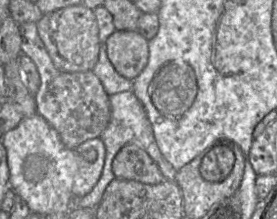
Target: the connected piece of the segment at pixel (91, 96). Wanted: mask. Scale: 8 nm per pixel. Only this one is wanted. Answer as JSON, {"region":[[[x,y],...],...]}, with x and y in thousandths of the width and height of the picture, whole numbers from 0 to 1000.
{"region":[[[90,100],[69,114],[76,247],[101,256],[130,297],[148,384],[123,452],[130,507],[213,612],[231,662],[274,685],[314,639],[357,630],[401,539],[394,434],[336,324],[227,329],[199,306],[137,142],[134,105]]]}

